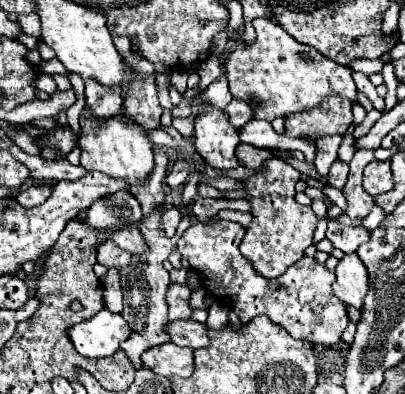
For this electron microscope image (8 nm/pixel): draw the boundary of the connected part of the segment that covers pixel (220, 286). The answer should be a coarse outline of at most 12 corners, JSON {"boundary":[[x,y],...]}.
{"boundary":[[194,224],[178,240],[204,288],[242,322],[266,314],[334,346],[350,318],[334,272],[304,256],[278,278],[238,250],[244,228]]}

